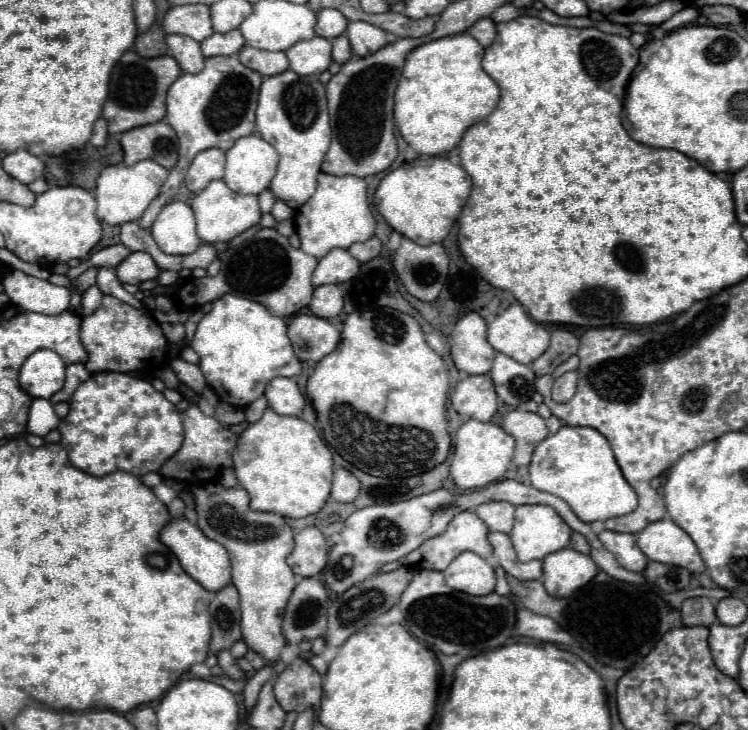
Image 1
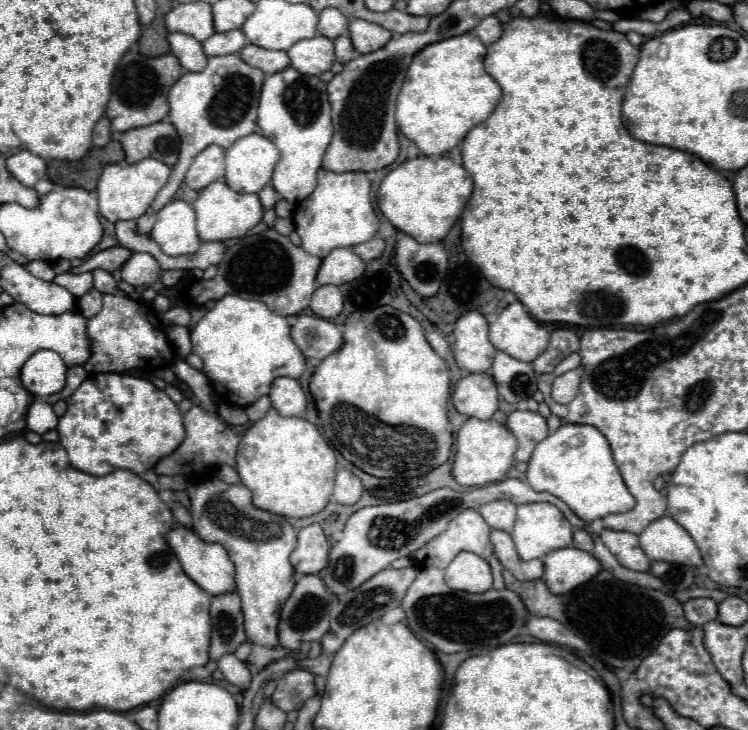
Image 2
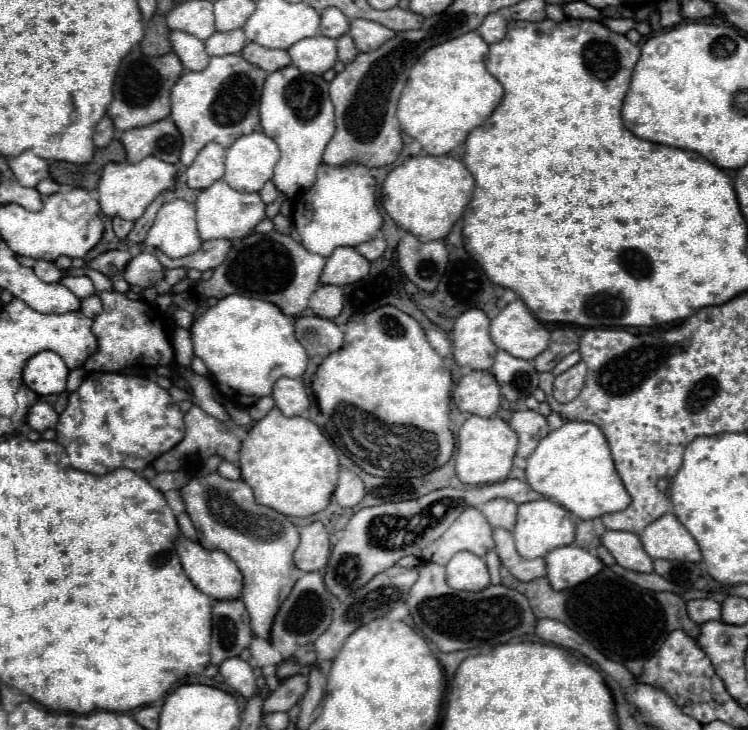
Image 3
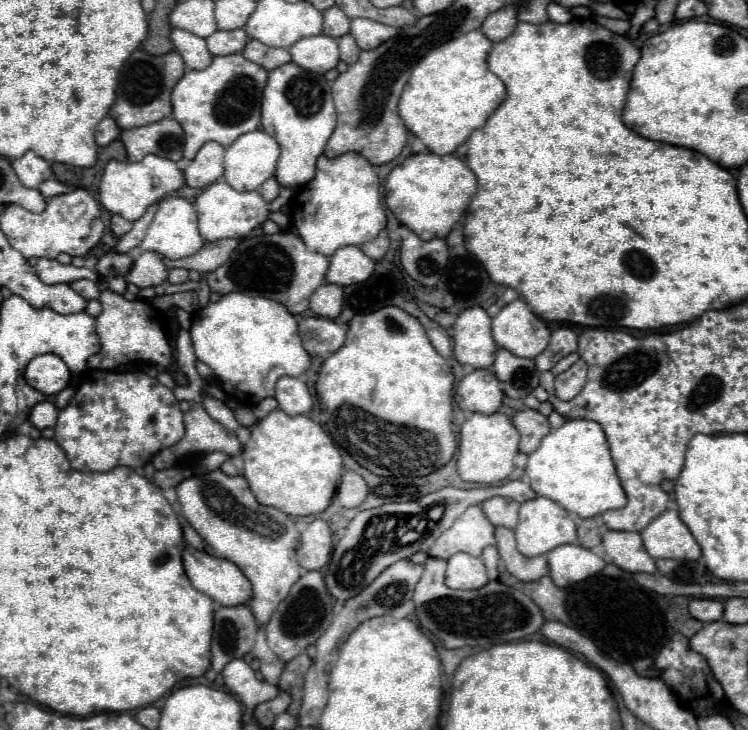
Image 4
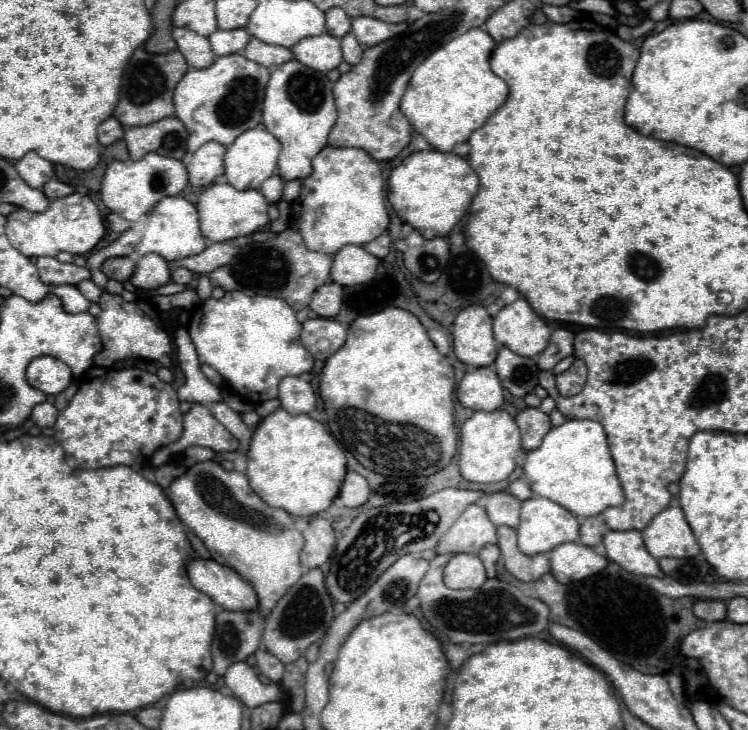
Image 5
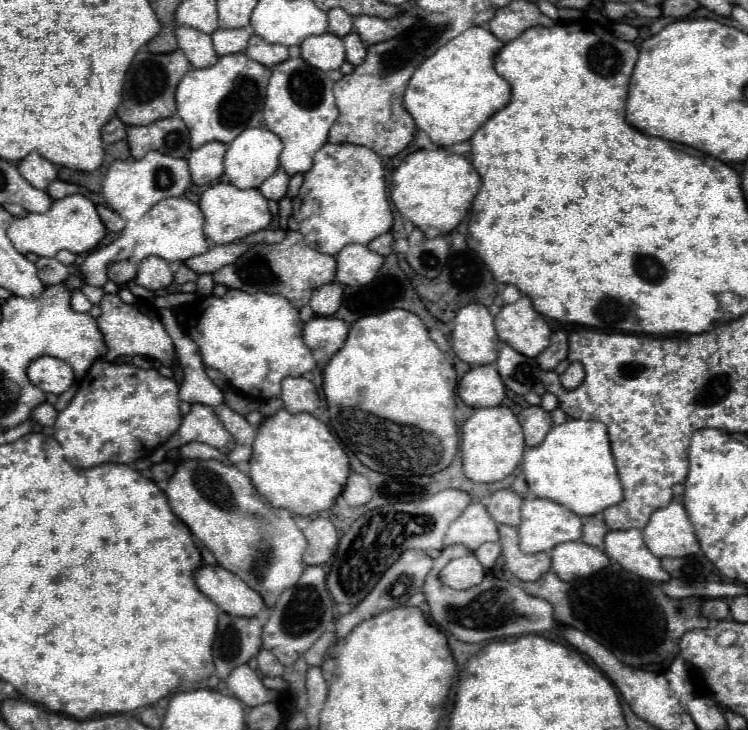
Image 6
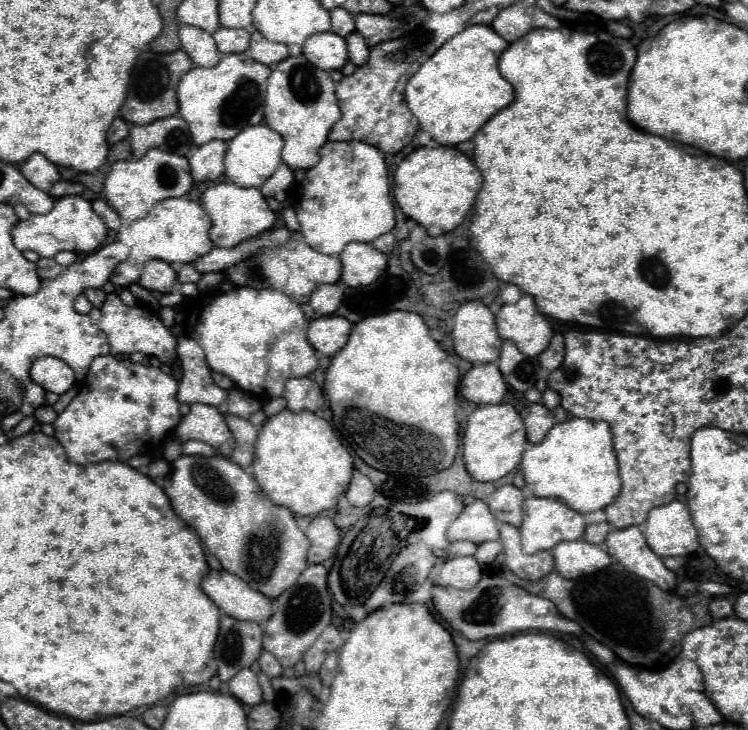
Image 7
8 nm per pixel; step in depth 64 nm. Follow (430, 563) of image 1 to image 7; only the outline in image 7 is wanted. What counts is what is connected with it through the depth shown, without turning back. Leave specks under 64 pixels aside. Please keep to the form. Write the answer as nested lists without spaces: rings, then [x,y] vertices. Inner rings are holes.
[[[472,500],[464,506],[462,514],[450,524],[448,540],[470,540],[482,544],[486,540],[498,540],[498,520],[482,500]]]

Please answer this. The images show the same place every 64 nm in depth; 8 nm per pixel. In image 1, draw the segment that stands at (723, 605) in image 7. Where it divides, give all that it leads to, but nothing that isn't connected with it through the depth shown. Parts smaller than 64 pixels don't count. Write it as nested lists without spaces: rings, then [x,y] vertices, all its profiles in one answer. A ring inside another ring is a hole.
[[[688,598],[682,602],[684,626],[710,626],[716,622],[716,608],[710,598]]]

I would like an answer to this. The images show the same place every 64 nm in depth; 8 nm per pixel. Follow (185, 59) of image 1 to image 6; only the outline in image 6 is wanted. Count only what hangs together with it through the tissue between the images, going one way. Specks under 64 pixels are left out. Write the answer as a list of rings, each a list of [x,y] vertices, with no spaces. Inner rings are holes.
[[[180,26],[176,28],[176,38],[178,38],[178,48],[188,56],[190,64],[194,68],[206,68],[216,64],[218,54],[214,50],[212,38],[196,28]]]

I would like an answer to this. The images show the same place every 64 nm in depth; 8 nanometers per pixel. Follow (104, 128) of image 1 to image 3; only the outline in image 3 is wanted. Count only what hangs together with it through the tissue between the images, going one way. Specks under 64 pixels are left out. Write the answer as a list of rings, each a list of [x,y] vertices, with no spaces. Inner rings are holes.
[[[104,116],[98,126],[96,126],[96,132],[94,132],[94,144],[96,146],[108,146],[110,140],[114,138],[114,124],[108,116]]]

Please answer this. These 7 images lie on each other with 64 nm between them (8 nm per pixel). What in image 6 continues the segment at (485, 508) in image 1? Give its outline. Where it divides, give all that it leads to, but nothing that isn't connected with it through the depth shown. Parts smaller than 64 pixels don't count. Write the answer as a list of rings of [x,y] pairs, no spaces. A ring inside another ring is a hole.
[[[498,490],[490,494],[484,500],[490,516],[498,524],[508,524],[508,526],[520,526],[520,506],[522,498],[514,490]]]

